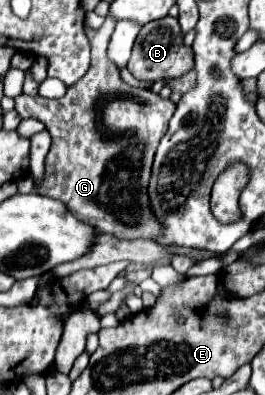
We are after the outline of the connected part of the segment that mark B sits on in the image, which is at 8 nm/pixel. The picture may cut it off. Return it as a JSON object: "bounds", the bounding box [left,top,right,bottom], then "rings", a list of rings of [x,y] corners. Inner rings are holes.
{"bounds":[127,16,193,82],"rings":[[[165,16],[161,20],[153,20],[143,26],[139,32],[139,38],[135,40],[131,60],[127,64],[129,72],[141,80],[141,82],[169,82],[175,78],[181,78],[189,70],[193,70],[193,48],[183,44],[183,32],[177,18]]]}

